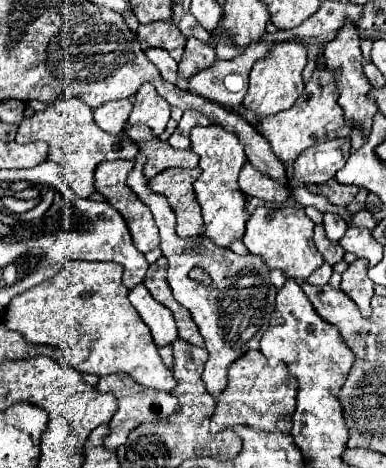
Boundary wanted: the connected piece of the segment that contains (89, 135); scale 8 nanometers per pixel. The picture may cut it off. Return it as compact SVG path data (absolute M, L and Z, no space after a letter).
M60 97L54 103L50 103L46 111L34 113L34 117L26 117L22 125L18 127L16 141L18 143L46 141L48 143L46 159L62 167L64 181L74 189L78 197L84 197L84 199L88 199L96 191L94 171L98 163L114 161L114 159L134 159L138 153L138 145L132 143L128 137L108 135L106 131L102 131L92 119L92 109L76 97Z

